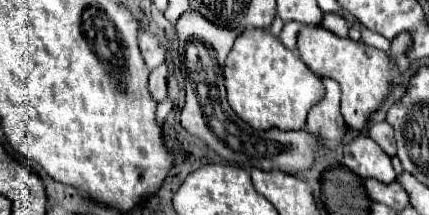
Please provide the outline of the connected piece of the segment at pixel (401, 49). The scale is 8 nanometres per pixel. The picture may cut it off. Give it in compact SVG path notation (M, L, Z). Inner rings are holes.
M401 33L397 39L391 41L391 61L395 63L393 57L399 57L399 55L407 55L409 47L413 45L413 39L409 33Z

